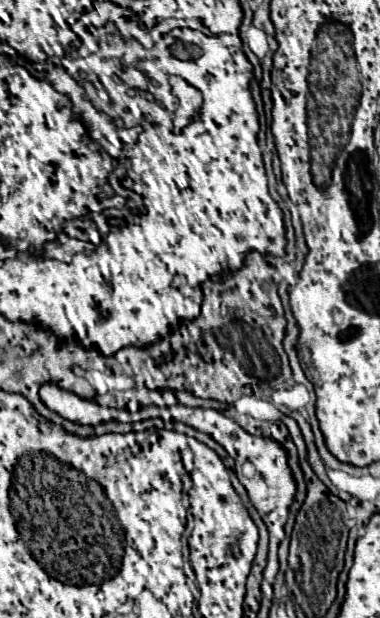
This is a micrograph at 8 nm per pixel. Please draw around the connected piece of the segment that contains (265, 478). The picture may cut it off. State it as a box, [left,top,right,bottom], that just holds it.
[170,404,296,582]

